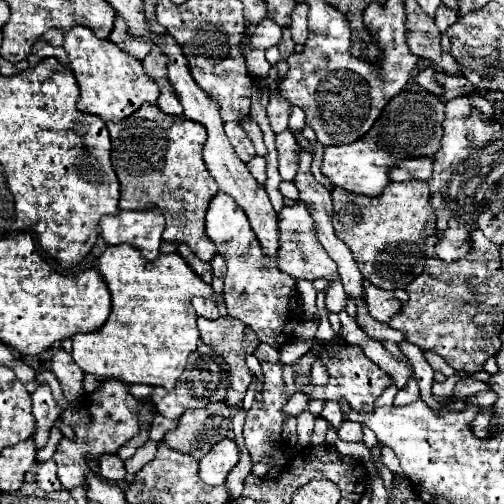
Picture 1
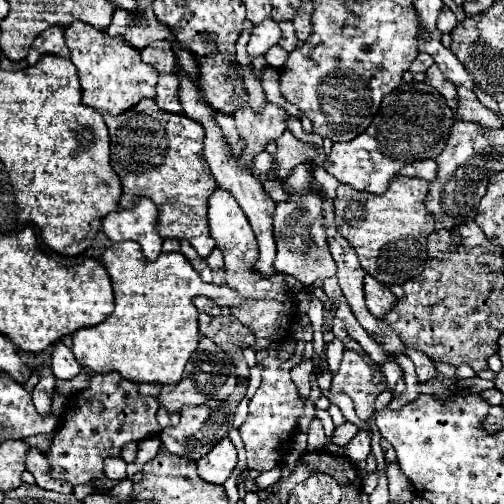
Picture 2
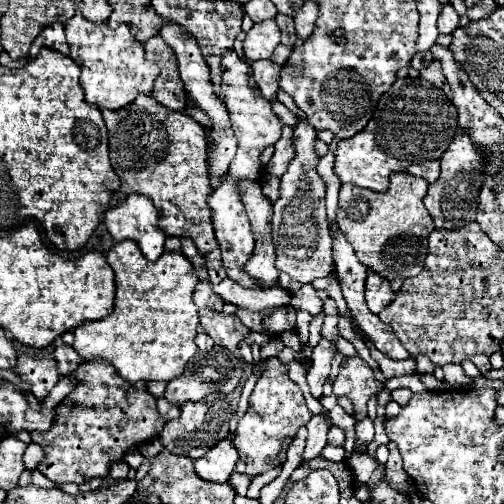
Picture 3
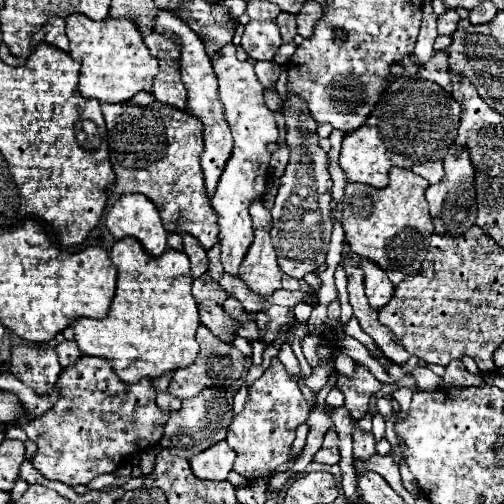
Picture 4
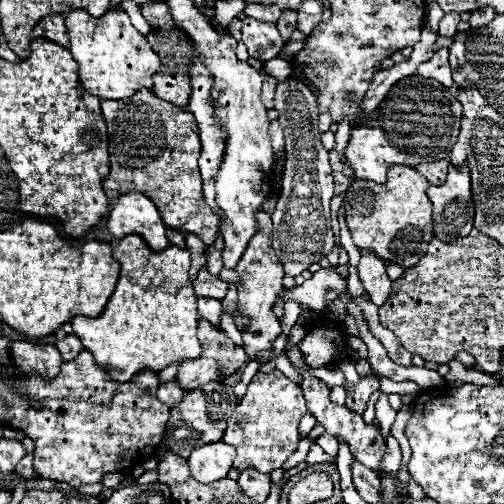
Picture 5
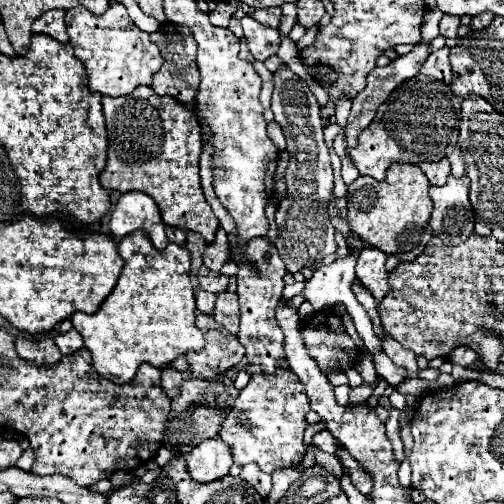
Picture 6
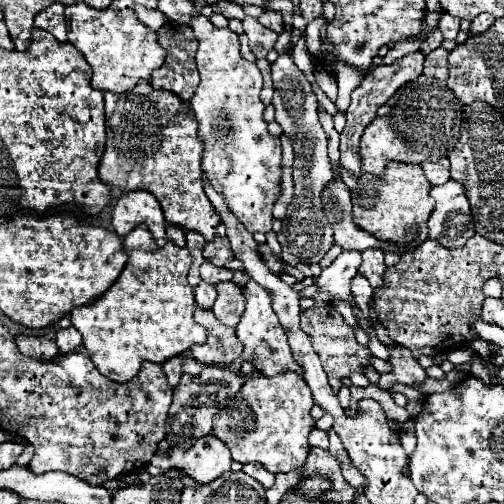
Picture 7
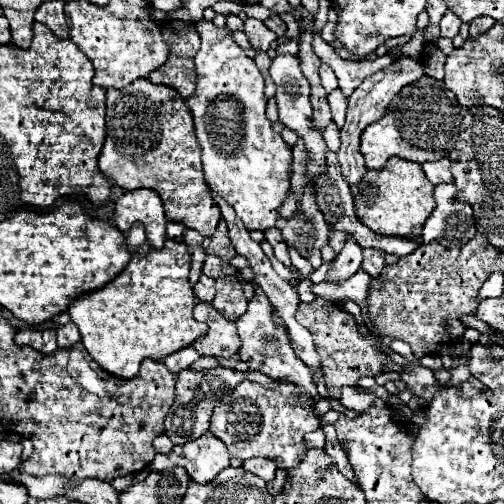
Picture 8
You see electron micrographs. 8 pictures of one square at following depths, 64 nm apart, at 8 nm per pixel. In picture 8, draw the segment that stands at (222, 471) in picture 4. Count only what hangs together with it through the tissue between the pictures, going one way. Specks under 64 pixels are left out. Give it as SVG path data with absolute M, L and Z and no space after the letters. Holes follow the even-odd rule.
M208 432L194 442L174 446L168 454L156 454L154 462L150 464L150 470L162 472L176 466L186 468L192 480L208 484L220 474L220 470L230 466L228 448L224 448L224 442L216 440L216 436Z

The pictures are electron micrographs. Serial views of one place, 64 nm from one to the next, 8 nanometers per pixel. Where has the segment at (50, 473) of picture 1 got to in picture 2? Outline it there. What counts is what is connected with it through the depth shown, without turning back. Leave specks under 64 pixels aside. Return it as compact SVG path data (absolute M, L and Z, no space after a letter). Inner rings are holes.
M32 448L32 452L28 454L28 464L26 464L26 468L28 468L28 472L34 474L36 484L38 484L40 488L44 488L44 490L56 490L56 492L64 492L64 494L70 494L70 492L72 492L72 486L70 486L68 482L64 482L64 480L54 480L54 478L50 476L52 466L48 464L46 458L42 458L42 454L40 454L36 448Z

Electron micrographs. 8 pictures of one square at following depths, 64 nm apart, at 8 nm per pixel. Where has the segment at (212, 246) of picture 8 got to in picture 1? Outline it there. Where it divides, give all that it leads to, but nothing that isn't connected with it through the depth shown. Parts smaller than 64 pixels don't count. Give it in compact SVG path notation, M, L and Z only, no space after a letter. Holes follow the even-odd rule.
M216 254L210 264L212 264L212 272L214 272L212 290L214 290L216 294L220 294L220 292L222 292L222 284L224 284L224 258L222 258L220 254Z

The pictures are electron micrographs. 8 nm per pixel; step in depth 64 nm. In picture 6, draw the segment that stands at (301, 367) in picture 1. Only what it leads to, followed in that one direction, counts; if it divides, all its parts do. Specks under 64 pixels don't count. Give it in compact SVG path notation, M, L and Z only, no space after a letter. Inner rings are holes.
M366 382L358 388L350 388L350 404L354 404L354 406L364 404L370 398L370 394L374 392L374 388L376 388L376 384L366 384Z

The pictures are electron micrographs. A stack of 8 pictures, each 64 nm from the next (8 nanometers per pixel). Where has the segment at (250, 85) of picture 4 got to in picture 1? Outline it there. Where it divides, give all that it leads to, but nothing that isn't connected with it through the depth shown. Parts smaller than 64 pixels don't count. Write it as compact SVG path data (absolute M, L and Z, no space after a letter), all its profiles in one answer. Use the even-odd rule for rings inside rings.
M282 94L270 96L270 102L268 102L268 120L270 120L270 126L272 126L272 130L276 134L284 132L288 128L290 108L292 108L292 104ZM218 192L206 212L206 236L216 244L218 254L226 260L228 272L224 280L224 302L228 316L248 324L260 338L274 348L284 346L294 338L300 320L296 280L276 268L276 254L268 256L250 228L244 210L224 192Z

